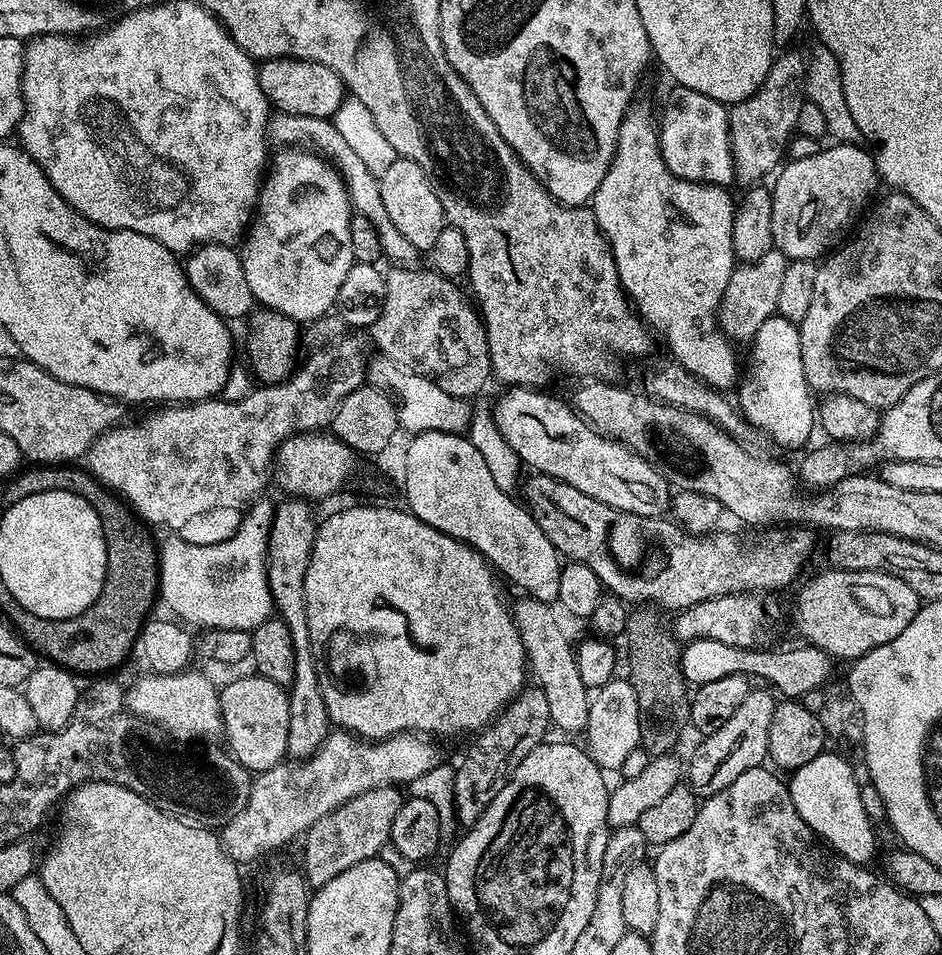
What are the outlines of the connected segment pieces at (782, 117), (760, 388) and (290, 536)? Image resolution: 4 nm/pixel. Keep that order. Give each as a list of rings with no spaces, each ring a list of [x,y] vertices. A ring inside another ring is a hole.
[[[784,52],[781,56],[779,53],[772,61],[772,69],[770,74],[766,74],[764,85],[754,94],[750,94],[750,98],[728,108],[730,146],[736,167],[736,180],[742,182],[741,185],[759,185],[781,167],[785,159],[784,151],[788,148],[788,139],[796,132],[798,110],[802,110],[806,99],[804,73],[807,71],[805,53]]]
[[[773,318],[758,326],[758,334],[750,341],[752,353],[748,356],[748,373],[743,373],[738,384],[738,407],[740,415],[748,421],[753,429],[761,428],[768,436],[773,436],[780,444],[788,448],[796,448],[804,444],[814,432],[814,393],[806,382],[806,374],[802,370],[802,342],[797,324],[789,320]]]
[[[284,498],[275,505],[268,536],[268,557],[265,573],[268,575],[272,607],[275,615],[290,630],[294,641],[294,678],[290,685],[290,734],[288,756],[293,761],[313,756],[322,746],[330,731],[326,704],[322,702],[322,690],[318,682],[316,659],[312,656],[310,626],[306,618],[306,566],[310,566],[310,554],[314,546],[317,517],[312,517],[313,505],[303,498]]]

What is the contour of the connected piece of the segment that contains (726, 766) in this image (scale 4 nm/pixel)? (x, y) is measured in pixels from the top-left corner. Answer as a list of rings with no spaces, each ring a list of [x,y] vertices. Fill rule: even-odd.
[[[758,687],[748,691],[742,706],[738,706],[738,710],[726,718],[719,730],[703,737],[697,752],[690,759],[686,768],[686,783],[697,797],[707,798],[726,790],[726,786],[730,786],[738,774],[746,774],[746,770],[761,767],[768,760],[770,720],[774,718],[778,700],[767,687]]]

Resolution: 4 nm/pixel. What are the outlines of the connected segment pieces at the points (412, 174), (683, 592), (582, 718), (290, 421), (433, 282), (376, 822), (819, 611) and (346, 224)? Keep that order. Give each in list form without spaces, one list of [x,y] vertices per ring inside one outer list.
[[[398,158],[390,162],[386,174],[380,176],[382,203],[386,206],[386,214],[390,214],[390,222],[398,226],[398,231],[414,246],[417,253],[431,253],[434,241],[446,226],[442,202],[438,202],[438,194],[422,166],[407,158]]]
[[[539,474],[529,477],[522,484],[526,507],[560,556],[573,564],[590,566],[590,570],[598,574],[605,589],[625,602],[643,602],[660,610],[683,610],[726,594],[776,594],[779,588],[786,587],[803,570],[816,544],[812,537],[813,529],[808,526],[793,527],[796,529],[785,536],[780,532],[768,532],[752,541],[739,540],[728,532],[720,531],[715,534],[691,535],[671,519],[623,512],[614,506],[606,506],[606,502],[598,502],[598,498],[590,498],[590,494],[582,494],[582,490],[574,490],[574,486],[561,480]]]
[[[521,598],[517,604],[511,605],[512,617],[518,626],[518,634],[522,638],[522,646],[535,683],[546,694],[546,702],[550,706],[550,718],[555,727],[564,732],[583,733],[588,727],[588,705],[590,690],[583,684],[578,672],[573,641],[563,637],[557,628],[553,615],[550,614],[550,603]]]
[[[351,334],[337,339],[335,342],[329,342],[323,346],[317,347],[316,352],[308,361],[301,363],[296,371],[283,380],[281,384],[266,384],[256,386],[249,391],[248,395],[243,396],[241,400],[225,400],[223,398],[213,398],[210,400],[198,400],[195,402],[180,402],[175,406],[160,406],[157,412],[152,412],[149,416],[144,416],[141,420],[136,420],[133,424],[121,422],[109,432],[103,432],[98,439],[87,450],[86,463],[87,471],[91,472],[97,480],[106,488],[112,489],[117,496],[123,498],[130,505],[133,512],[149,526],[161,524],[164,528],[174,528],[170,530],[182,530],[191,520],[196,520],[199,516],[204,516],[207,512],[216,512],[219,508],[240,508],[252,504],[253,501],[261,499],[263,490],[267,484],[270,484],[270,473],[274,468],[274,457],[276,451],[282,444],[285,444],[292,436],[299,436],[305,432],[315,432],[324,430],[332,423],[332,415],[338,410],[342,398],[354,390],[358,390],[366,380],[366,355],[364,348],[360,345],[360,340]]]
[[[396,266],[384,277],[384,299],[380,313],[370,325],[375,351],[389,356],[394,362],[406,366],[414,374],[433,380],[446,394],[461,398],[476,398],[481,395],[492,376],[492,363],[488,349],[488,335],[484,333],[482,317],[467,295],[463,296],[455,288],[453,281],[446,276],[425,270],[419,272],[416,266]]]
[[[375,788],[358,798],[350,798],[338,810],[326,814],[302,837],[304,843],[304,868],[302,875],[313,889],[322,887],[330,878],[338,878],[342,870],[358,866],[358,862],[379,857],[384,844],[389,843],[390,826],[394,826],[394,814],[404,805],[405,797],[400,796],[401,789]]]
[[[825,569],[824,573],[808,581],[802,589],[796,608],[794,620],[802,640],[816,646],[825,653],[839,658],[856,660],[870,650],[898,638],[914,614],[922,606],[922,601],[902,578],[885,572],[842,571]]]
[[[302,148],[279,149],[267,165],[260,185],[260,198],[242,240],[240,261],[242,270],[246,270],[253,301],[297,322],[311,322],[319,316],[329,315],[337,307],[342,282],[346,282],[346,274],[354,263],[350,238],[353,215],[343,178],[323,156]]]

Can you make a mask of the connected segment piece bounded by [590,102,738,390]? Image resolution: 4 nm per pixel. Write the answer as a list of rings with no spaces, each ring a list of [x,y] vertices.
[[[633,103],[627,114],[622,118],[622,126],[618,132],[618,142],[616,143],[614,158],[606,170],[606,178],[602,178],[602,186],[598,186],[598,190],[592,195],[590,207],[596,215],[596,221],[602,230],[602,234],[607,238],[608,244],[612,248],[614,266],[618,266],[618,278],[625,294],[627,294],[629,301],[634,305],[640,319],[648,325],[649,329],[659,339],[660,336],[664,339],[665,346],[672,351],[671,359],[684,367],[690,374],[694,374],[699,380],[704,381],[711,388],[717,390],[735,389],[738,384],[736,352],[732,349],[735,347],[733,341],[729,340],[723,332],[718,330],[718,313],[720,303],[722,302],[722,294],[726,294],[726,282],[730,282],[730,274],[738,266],[738,261],[734,254],[734,242],[732,241],[734,214],[736,213],[734,196],[728,193],[729,189],[727,187],[717,184],[695,184],[686,178],[678,178],[674,174],[670,174],[670,166],[666,166],[666,162],[662,158],[657,117],[654,115],[654,112],[652,116],[651,110],[646,105],[640,103]]]

